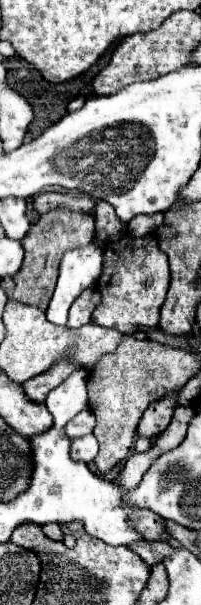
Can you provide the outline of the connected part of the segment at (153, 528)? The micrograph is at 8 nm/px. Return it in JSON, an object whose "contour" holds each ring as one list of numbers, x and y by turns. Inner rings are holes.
{"contour":[[134,508,130,512,130,520,136,528,136,532,146,538,146,540,158,540,164,534,164,526,162,526,162,518,150,510,142,510,142,508]]}

